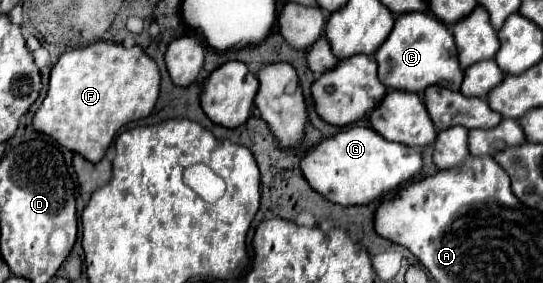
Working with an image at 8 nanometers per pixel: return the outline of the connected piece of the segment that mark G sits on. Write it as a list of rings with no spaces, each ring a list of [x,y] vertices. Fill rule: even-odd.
[[[354,125],[354,127],[342,129],[334,137],[326,137],[318,145],[310,147],[300,157],[300,169],[316,193],[320,193],[324,199],[328,199],[332,203],[346,207],[346,205],[366,205],[374,199],[380,199],[384,193],[398,189],[400,185],[404,185],[406,181],[410,181],[414,175],[420,173],[422,157],[418,151],[410,151],[410,147],[406,147],[402,143],[392,143],[392,141],[382,139],[382,135],[378,135],[370,127]]]

